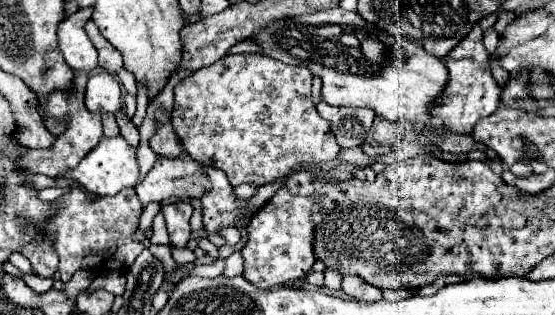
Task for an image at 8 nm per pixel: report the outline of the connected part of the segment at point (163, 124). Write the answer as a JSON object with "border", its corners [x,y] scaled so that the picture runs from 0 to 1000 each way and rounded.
{"border":[[[283,359],[283,384],[286,384],[286,410],[283,422],[272,435],[268,460],[283,492],[297,492],[297,498],[319,498],[326,486],[323,473],[323,441],[308,403],[308,365],[301,359]]]}

